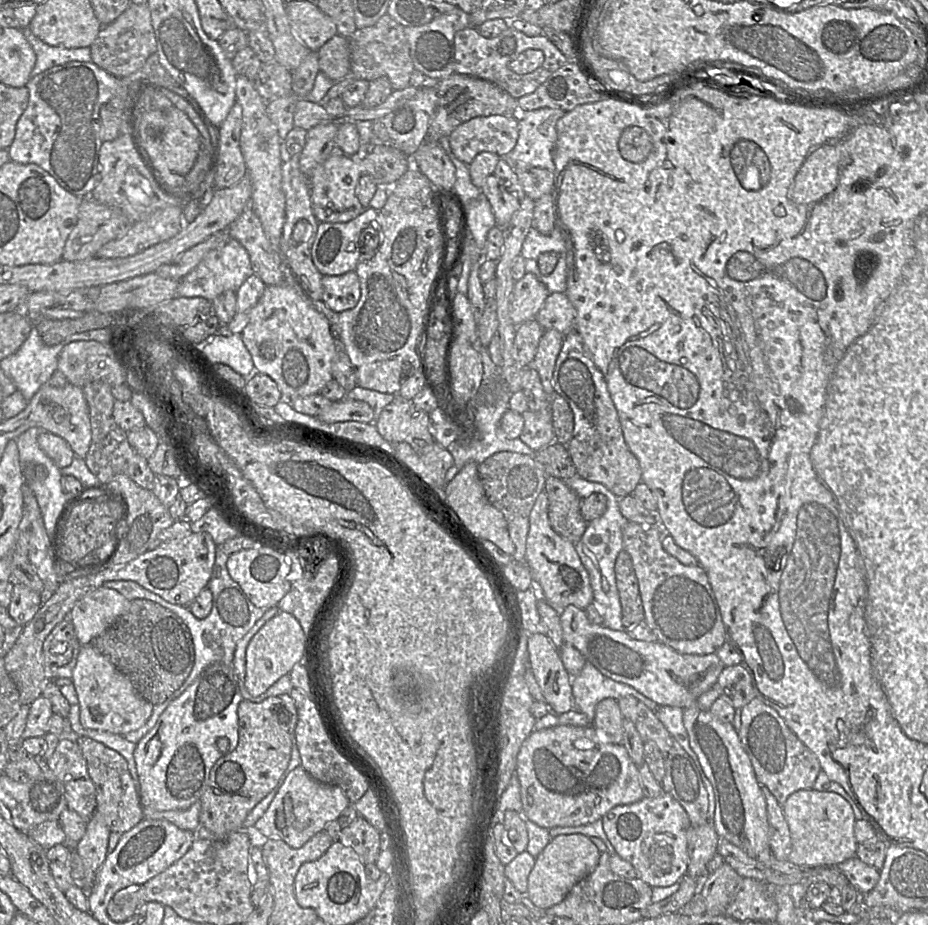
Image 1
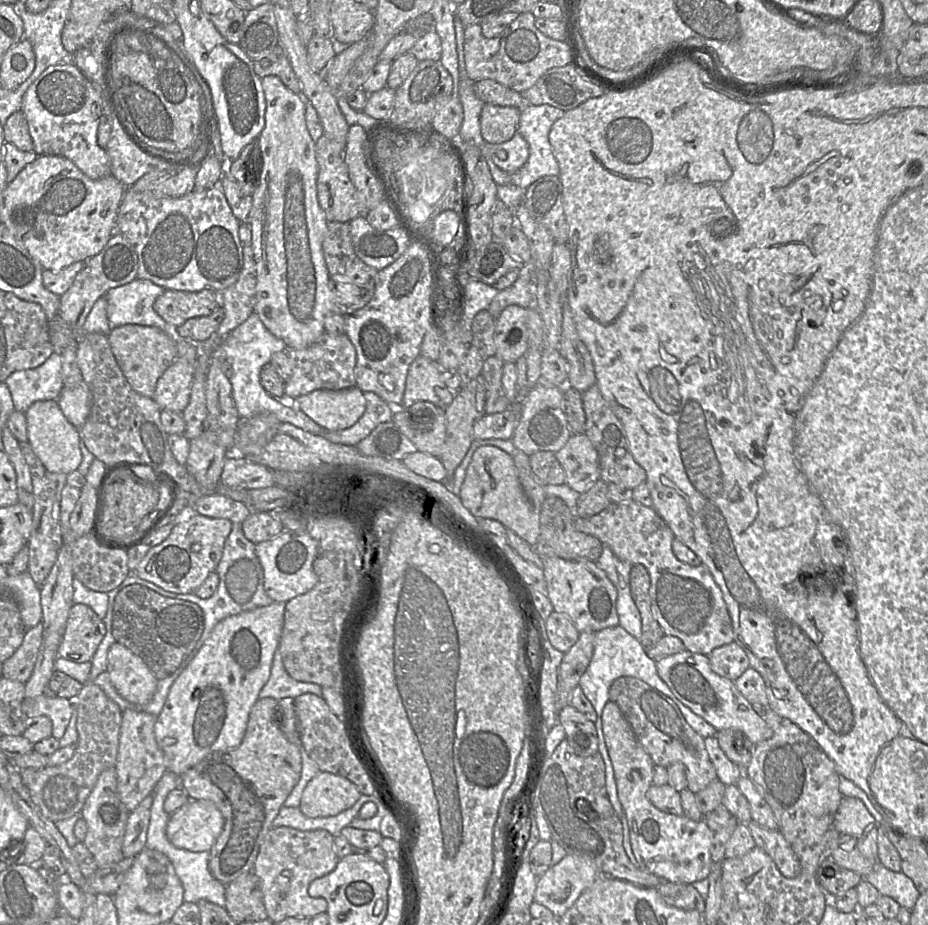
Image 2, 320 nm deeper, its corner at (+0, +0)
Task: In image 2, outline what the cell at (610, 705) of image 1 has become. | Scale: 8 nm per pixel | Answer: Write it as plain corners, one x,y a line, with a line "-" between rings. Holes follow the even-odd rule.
611,700
602,711
602,727
637,865
645,872
675,884
692,884
706,879
712,868
710,847
715,832
708,828
704,819
693,821
684,815
662,812
647,799
646,793
653,785
655,764
637,740
618,705

